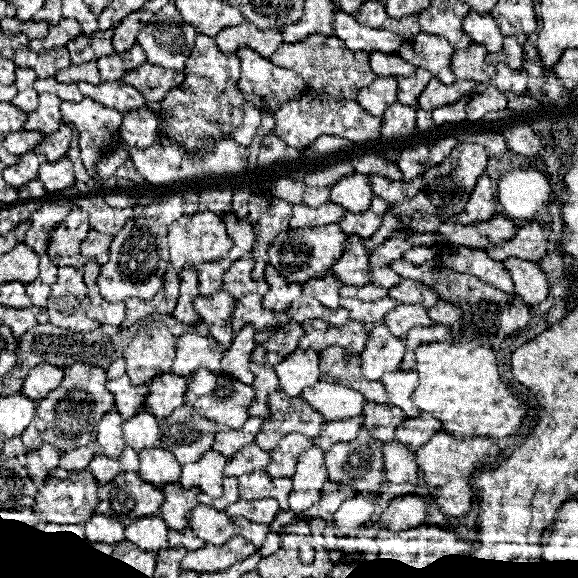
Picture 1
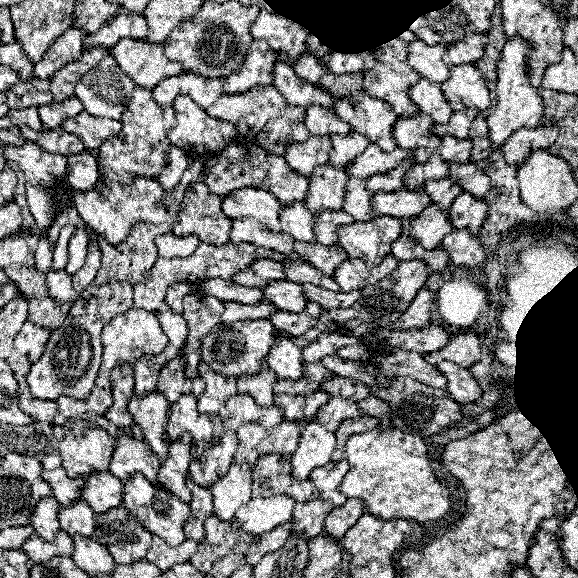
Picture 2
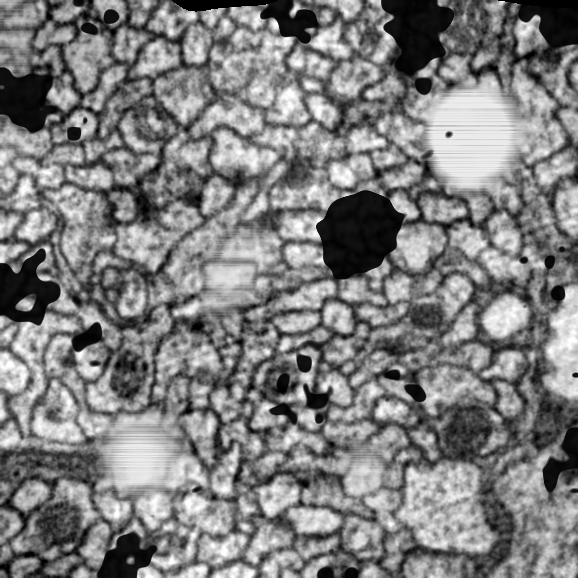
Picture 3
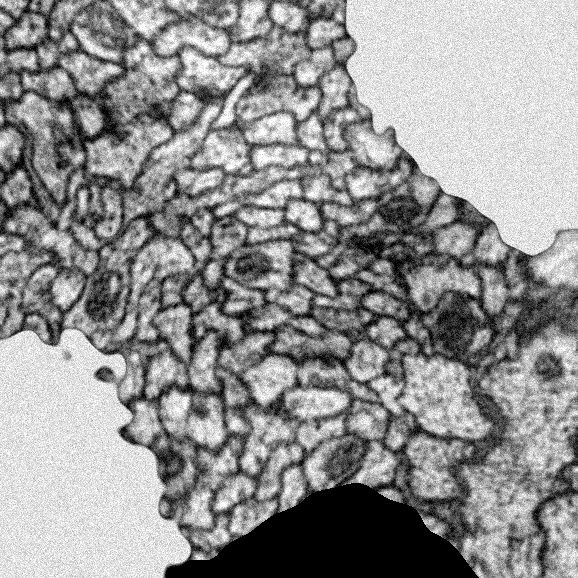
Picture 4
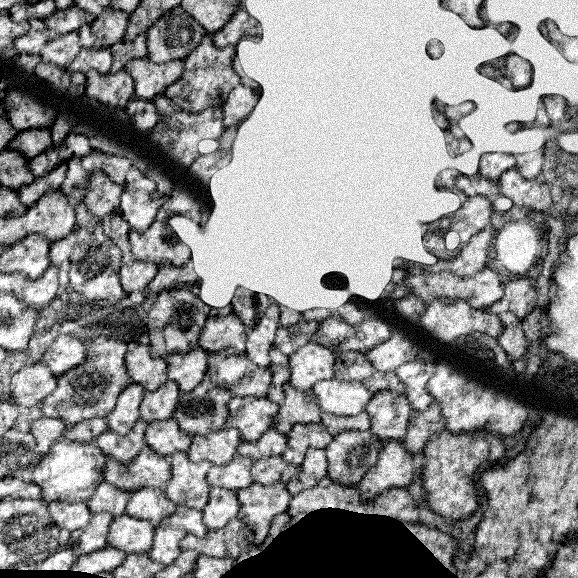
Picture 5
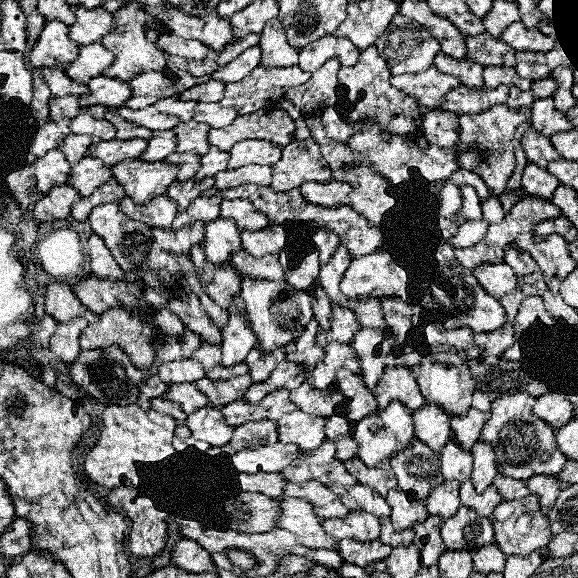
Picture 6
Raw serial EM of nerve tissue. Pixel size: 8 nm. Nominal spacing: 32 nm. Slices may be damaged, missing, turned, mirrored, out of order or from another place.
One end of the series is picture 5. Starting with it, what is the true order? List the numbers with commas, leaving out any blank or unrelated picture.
5, 3, 4, 6, 2, 1

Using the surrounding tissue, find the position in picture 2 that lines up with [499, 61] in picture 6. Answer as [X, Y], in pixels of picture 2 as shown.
[23, 102]

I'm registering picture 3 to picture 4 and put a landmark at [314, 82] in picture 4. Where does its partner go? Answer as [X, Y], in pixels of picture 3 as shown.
[352, 187]

